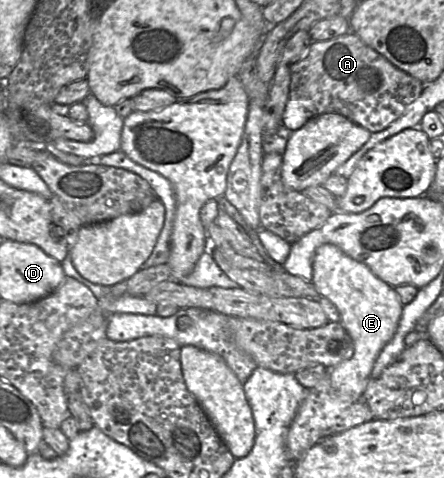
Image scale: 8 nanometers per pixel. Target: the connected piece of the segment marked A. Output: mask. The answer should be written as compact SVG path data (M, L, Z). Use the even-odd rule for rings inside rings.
M351 30L335 38L312 41L304 56L291 67L289 98L282 124L291 131L302 127L309 119L323 113L339 113L370 132L379 132L402 115L418 98L424 83L394 66L383 55L366 45Z

